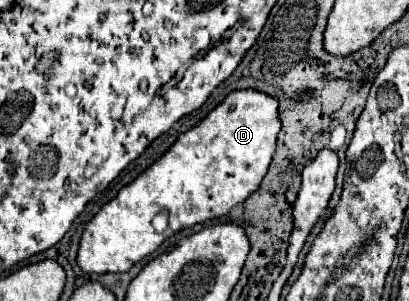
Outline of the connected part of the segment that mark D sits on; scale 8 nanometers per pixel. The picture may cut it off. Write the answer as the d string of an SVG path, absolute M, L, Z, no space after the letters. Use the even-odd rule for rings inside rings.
M255 88L247 90L235 90L231 92L217 108L213 108L197 126L187 130L177 138L177 142L157 160L153 162L143 174L139 174L131 184L123 186L119 194L109 200L85 226L85 232L81 236L77 262L83 272L127 272L131 264L137 264L145 256L153 254L163 240L173 236L175 232L207 222L211 218L219 218L231 212L237 204L245 202L245 198L255 192L267 174L267 168L275 154L275 142L277 134L281 130L281 118L279 118L279 100L263 94ZM159 212L167 212L169 226L163 232L157 232L153 228L153 218Z

